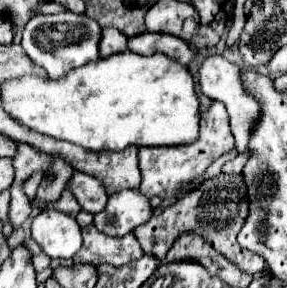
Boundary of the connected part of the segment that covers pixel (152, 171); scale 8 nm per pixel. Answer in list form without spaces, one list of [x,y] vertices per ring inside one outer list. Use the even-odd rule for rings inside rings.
[[[214,102],[206,114],[202,114],[202,126],[200,126],[200,136],[194,144],[190,146],[174,146],[174,148],[140,148],[138,158],[140,158],[140,172],[142,172],[142,194],[146,198],[172,198],[178,196],[188,184],[192,184],[196,178],[200,178],[208,166],[220,158],[224,152],[230,152],[234,148],[234,136],[230,132],[228,124],[228,114],[222,102]]]

